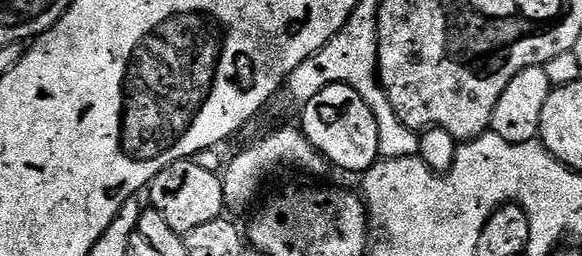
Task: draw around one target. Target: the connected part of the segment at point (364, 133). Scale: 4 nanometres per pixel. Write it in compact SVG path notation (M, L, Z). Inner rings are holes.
M332 83L303 104L302 130L308 140L319 149L333 168L363 173L381 158L378 141L378 122L362 97L344 83Z

